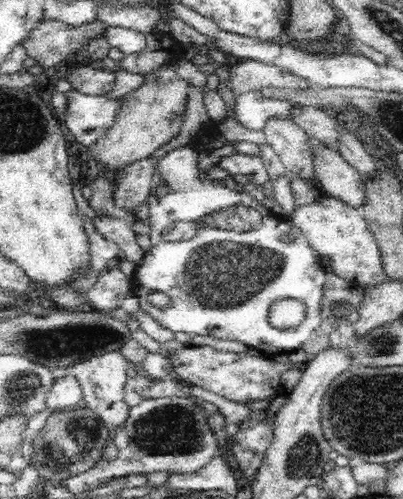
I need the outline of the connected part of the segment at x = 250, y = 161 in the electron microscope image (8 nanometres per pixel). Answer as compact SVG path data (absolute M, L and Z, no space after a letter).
M233 153L222 157L217 164L226 169L229 175L255 185L268 187L269 174L260 156Z

